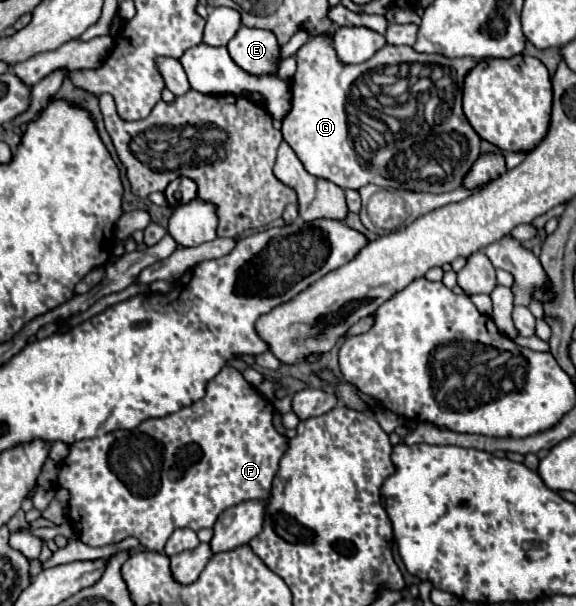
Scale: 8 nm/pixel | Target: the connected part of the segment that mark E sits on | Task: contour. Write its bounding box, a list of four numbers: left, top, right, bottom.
[228,26,280,76]

